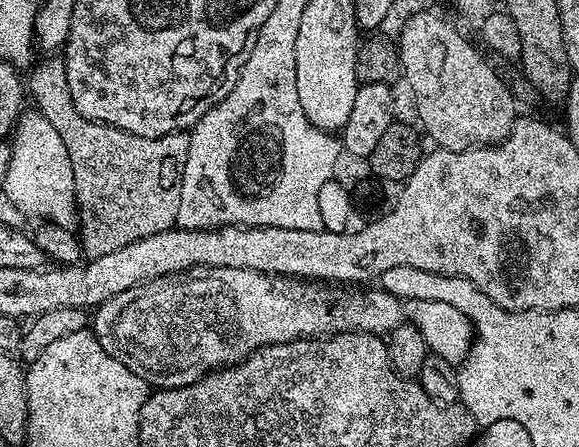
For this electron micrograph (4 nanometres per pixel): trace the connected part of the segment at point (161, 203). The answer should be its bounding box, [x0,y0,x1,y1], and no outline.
[28,54,190,258]

